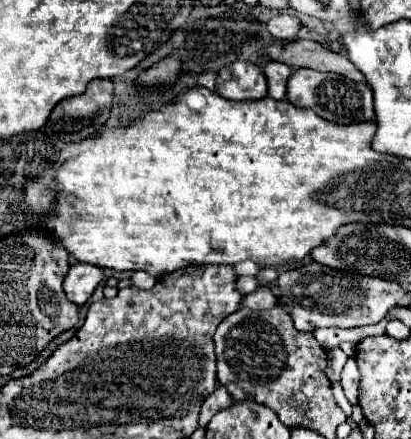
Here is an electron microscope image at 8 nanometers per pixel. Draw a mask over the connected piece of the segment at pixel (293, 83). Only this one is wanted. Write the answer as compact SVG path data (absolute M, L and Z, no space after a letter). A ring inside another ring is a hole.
M297 69L293 79L287 81L287 99L299 107L313 109L319 117L331 123L359 123L375 119L373 91L365 83L355 83L337 73L317 73L313 69Z

